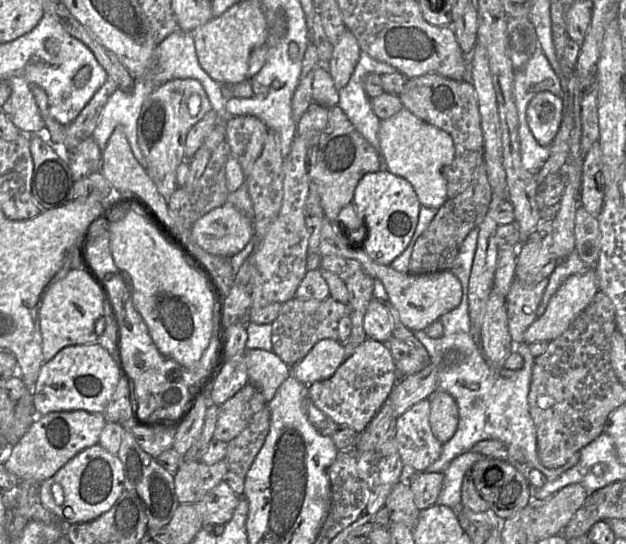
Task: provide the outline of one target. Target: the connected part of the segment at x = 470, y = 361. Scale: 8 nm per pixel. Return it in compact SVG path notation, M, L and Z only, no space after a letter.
M479 227L472 229L464 239L459 253L449 269L460 281L462 286L462 300L453 310L442 315L439 322L444 327L443 336L439 339L429 337L425 331L413 332L422 346L427 350L430 363L438 368L438 389L449 393L456 401L459 410L459 424L454 436L442 446L439 458L432 463L425 472L443 472L450 462L461 454L470 452L480 441L499 440L521 451L524 463L521 465L526 472L530 469L539 470L547 481L556 480L564 471L575 466L580 454L576 452L561 467L549 469L544 467L537 457L537 439L534 422L530 416L528 393L532 378L532 367L535 357L531 354L529 344L516 345L513 352L524 359L522 368L516 377L502 377L484 357L479 341L472 336L469 318L469 279L473 260L477 248Z

